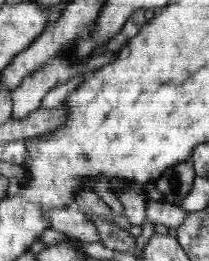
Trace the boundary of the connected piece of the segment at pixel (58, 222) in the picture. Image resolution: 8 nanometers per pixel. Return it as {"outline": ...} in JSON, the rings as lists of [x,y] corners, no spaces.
{"outline":[[[50,208],[46,210],[46,217],[50,221],[49,228],[64,234],[77,236],[89,243],[99,241],[99,231],[96,224],[74,208]]]}

